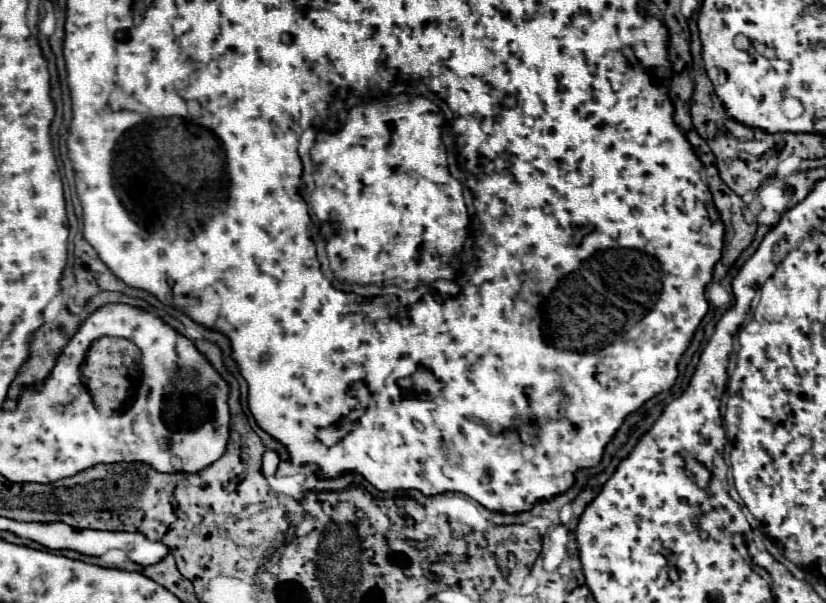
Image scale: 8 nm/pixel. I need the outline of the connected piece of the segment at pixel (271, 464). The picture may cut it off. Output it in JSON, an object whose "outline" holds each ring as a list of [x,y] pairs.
{"outline":[[[266,450],[264,452],[264,460],[262,460],[262,474],[272,476],[276,472],[278,464],[280,464],[280,456],[274,450]]]}

